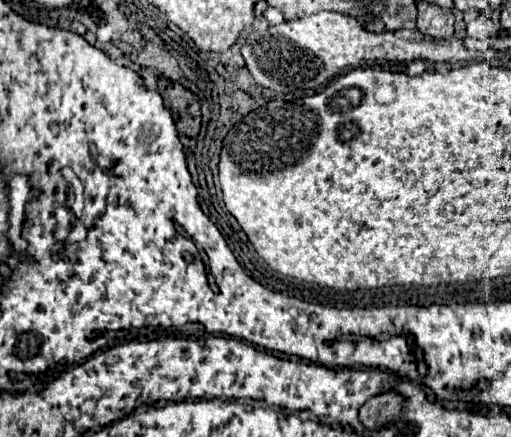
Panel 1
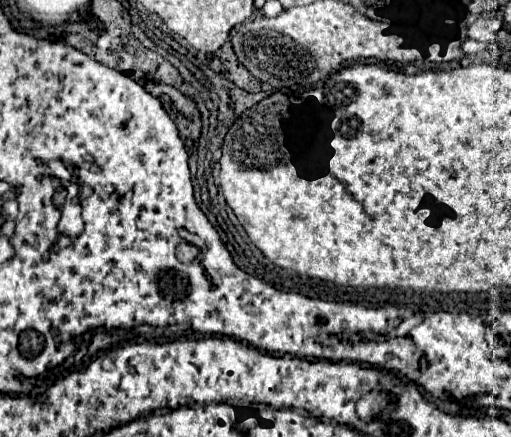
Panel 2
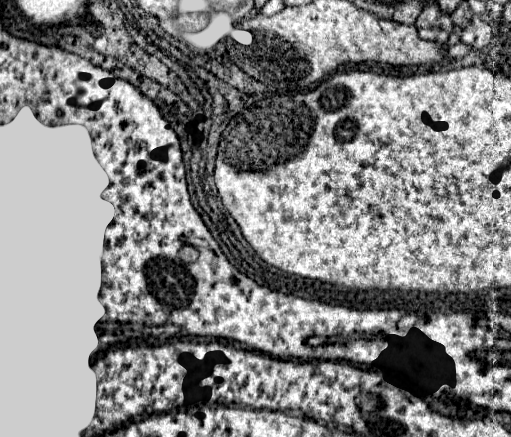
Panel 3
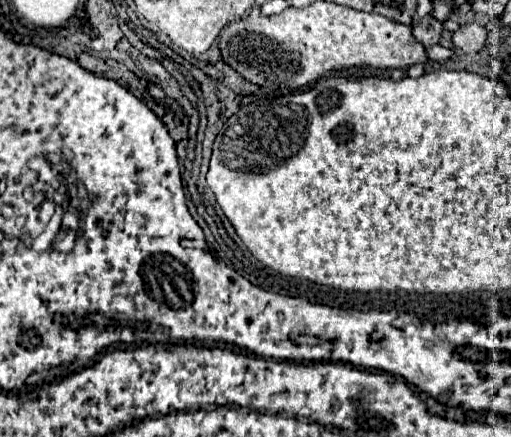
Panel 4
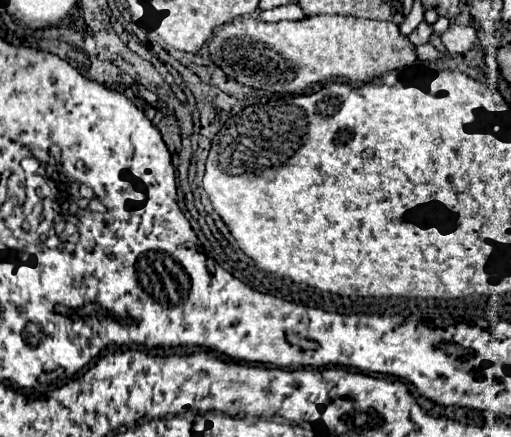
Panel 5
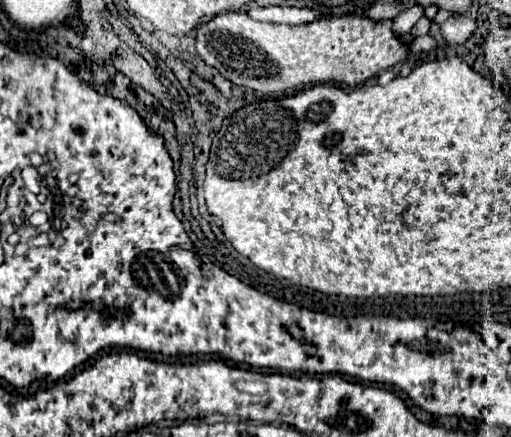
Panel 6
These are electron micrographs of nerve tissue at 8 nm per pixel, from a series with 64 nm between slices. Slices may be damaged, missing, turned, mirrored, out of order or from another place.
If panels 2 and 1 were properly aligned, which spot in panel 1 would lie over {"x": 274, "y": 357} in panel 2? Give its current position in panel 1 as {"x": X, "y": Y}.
{"x": 276, "y": 362}

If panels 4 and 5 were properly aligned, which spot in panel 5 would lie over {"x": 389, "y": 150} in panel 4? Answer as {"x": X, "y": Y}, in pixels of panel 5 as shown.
{"x": 393, "y": 151}

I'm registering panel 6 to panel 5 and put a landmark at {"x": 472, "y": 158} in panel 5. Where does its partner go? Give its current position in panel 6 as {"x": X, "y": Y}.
{"x": 474, "y": 152}

